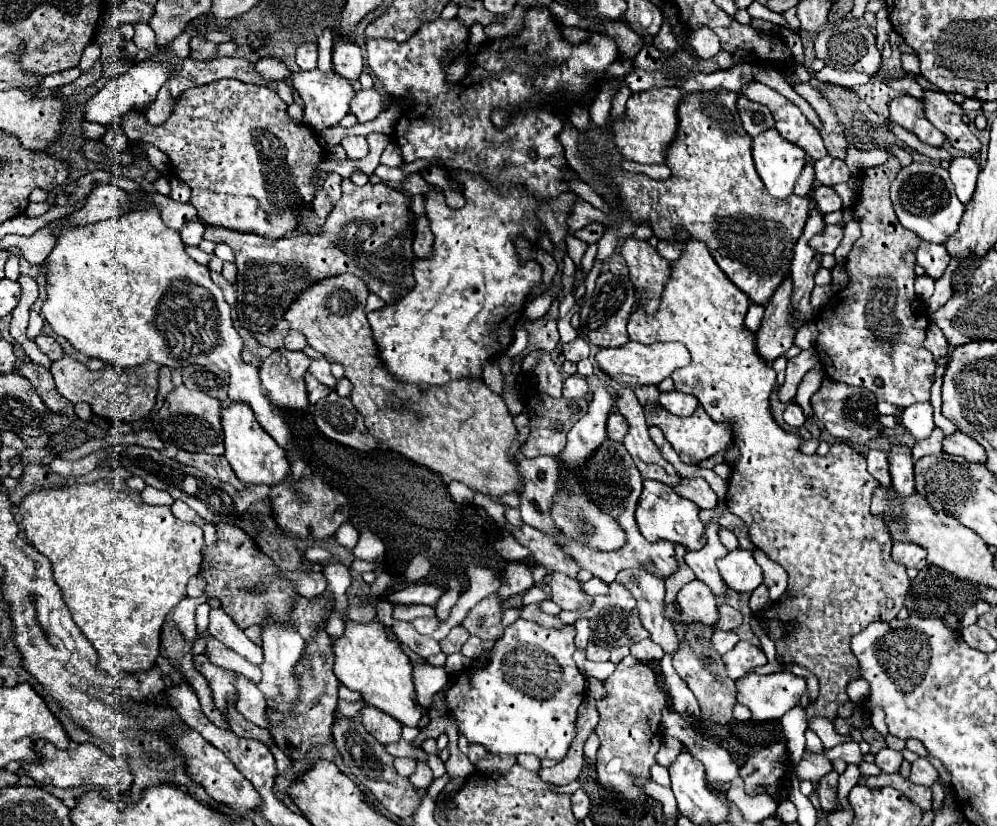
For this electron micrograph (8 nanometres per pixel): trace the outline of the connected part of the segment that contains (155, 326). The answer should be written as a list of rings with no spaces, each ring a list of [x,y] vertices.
[[[145,207],[127,211],[119,217],[111,217],[89,225],[63,225],[57,229],[57,245],[47,257],[47,301],[43,303],[43,315],[53,331],[65,337],[77,351],[113,363],[121,369],[155,361],[167,367],[207,365],[215,363],[219,369],[229,371],[231,389],[229,399],[245,401],[251,405],[261,427],[287,451],[291,461],[295,441],[287,423],[277,415],[271,401],[263,395],[257,367],[241,361],[243,339],[233,327],[231,307],[225,303],[223,293],[209,277],[209,269],[195,263],[179,237],[179,231],[169,229],[159,215],[157,207]]]

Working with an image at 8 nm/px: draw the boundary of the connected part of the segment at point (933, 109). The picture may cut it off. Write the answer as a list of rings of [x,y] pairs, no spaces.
[[[925,91],[925,113],[927,119],[949,139],[955,149],[969,153],[975,161],[981,159],[981,143],[961,121],[961,105],[947,99],[945,93]]]

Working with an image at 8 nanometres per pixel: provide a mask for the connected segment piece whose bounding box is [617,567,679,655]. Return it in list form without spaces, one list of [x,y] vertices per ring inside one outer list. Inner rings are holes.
[[[643,567],[633,571],[621,571],[617,581],[627,587],[637,599],[637,613],[641,625],[651,633],[651,641],[663,647],[665,655],[673,655],[677,651],[677,635],[673,631],[673,623],[663,617],[663,597],[665,583],[661,577],[647,573]]]

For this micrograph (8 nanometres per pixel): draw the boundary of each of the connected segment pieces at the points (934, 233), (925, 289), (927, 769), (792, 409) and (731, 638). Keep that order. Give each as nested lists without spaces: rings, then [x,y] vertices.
[[[911,163],[903,167],[897,173],[895,181],[891,183],[891,201],[893,201],[899,223],[905,229],[917,233],[921,241],[929,241],[929,243],[931,241],[943,243],[949,235],[953,235],[957,231],[957,223],[965,207],[955,195],[947,169],[935,167],[931,163]]]
[[[916,277],[914,287],[918,298],[925,301],[933,294],[935,281],[929,277]]]
[[[917,759],[915,763],[911,763],[909,781],[919,783],[919,785],[925,785],[925,787],[931,787],[935,783],[935,779],[937,779],[937,771],[929,763],[929,759]]]
[[[789,403],[789,405],[785,407],[783,419],[785,419],[787,425],[791,425],[791,427],[795,427],[795,429],[799,429],[799,427],[805,425],[805,415],[803,415],[803,411],[801,411],[801,407],[799,407],[797,403]]]
[[[715,629],[713,637],[711,637],[711,645],[713,645],[713,649],[719,655],[725,655],[727,651],[731,651],[737,641],[739,641],[739,637],[733,631],[719,631],[719,629]]]

